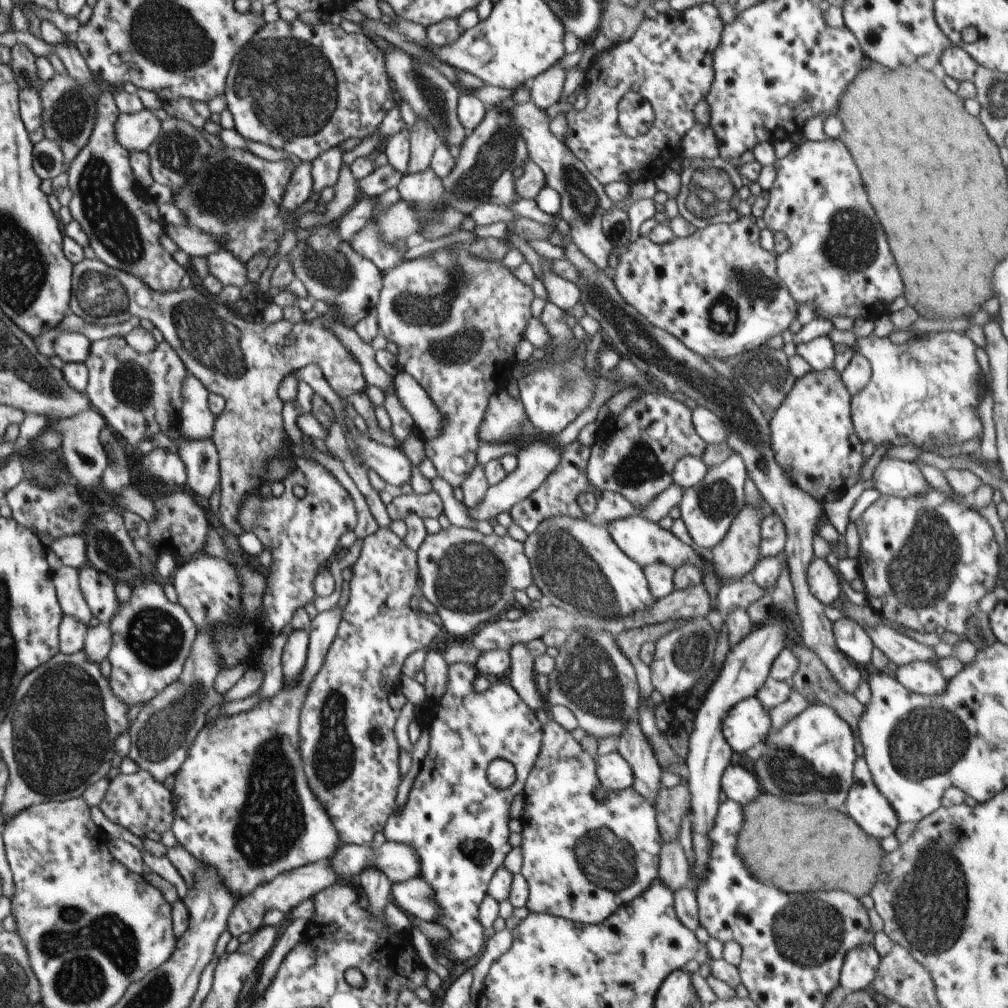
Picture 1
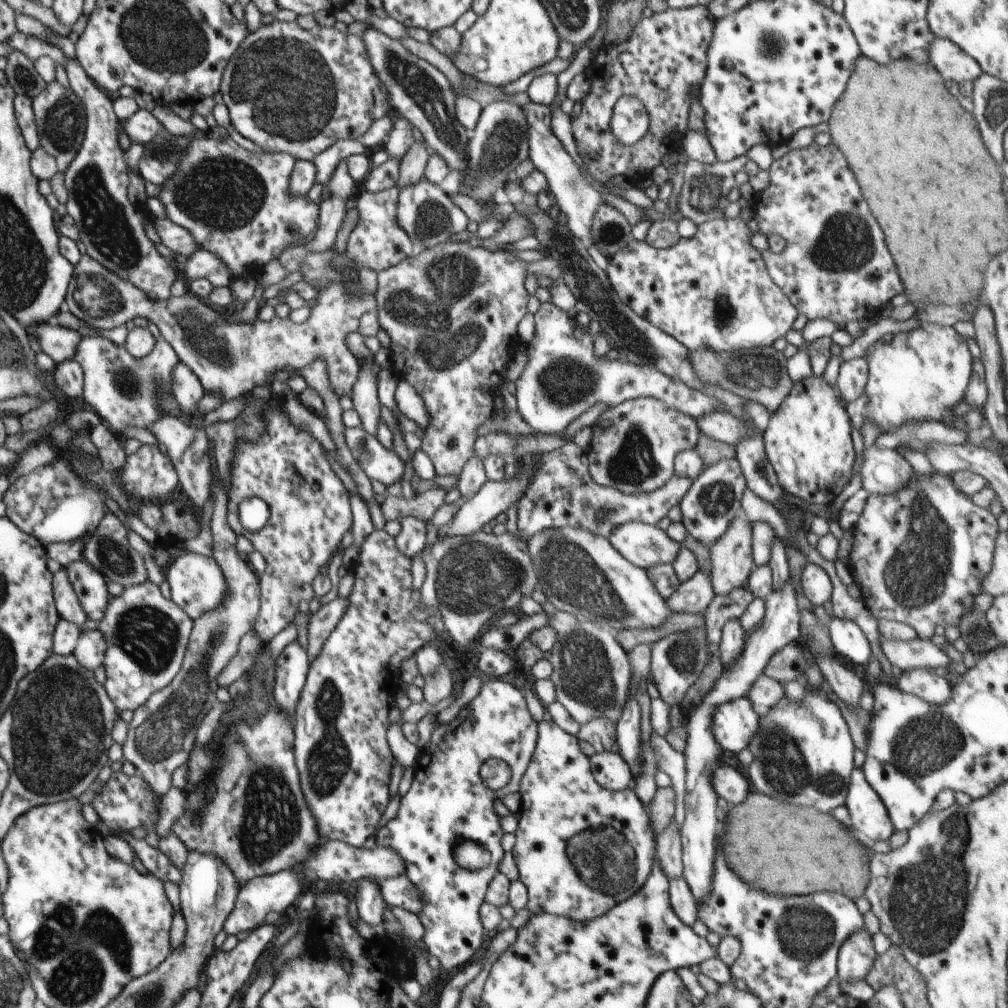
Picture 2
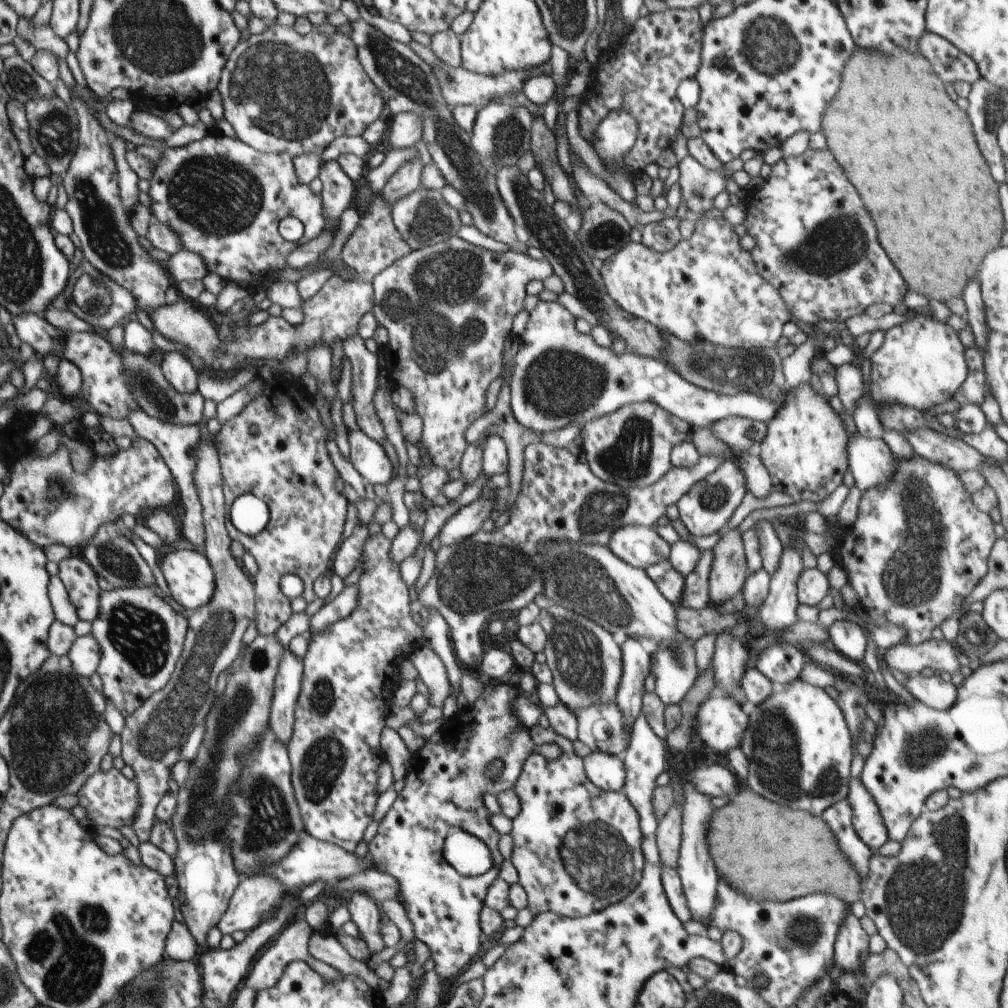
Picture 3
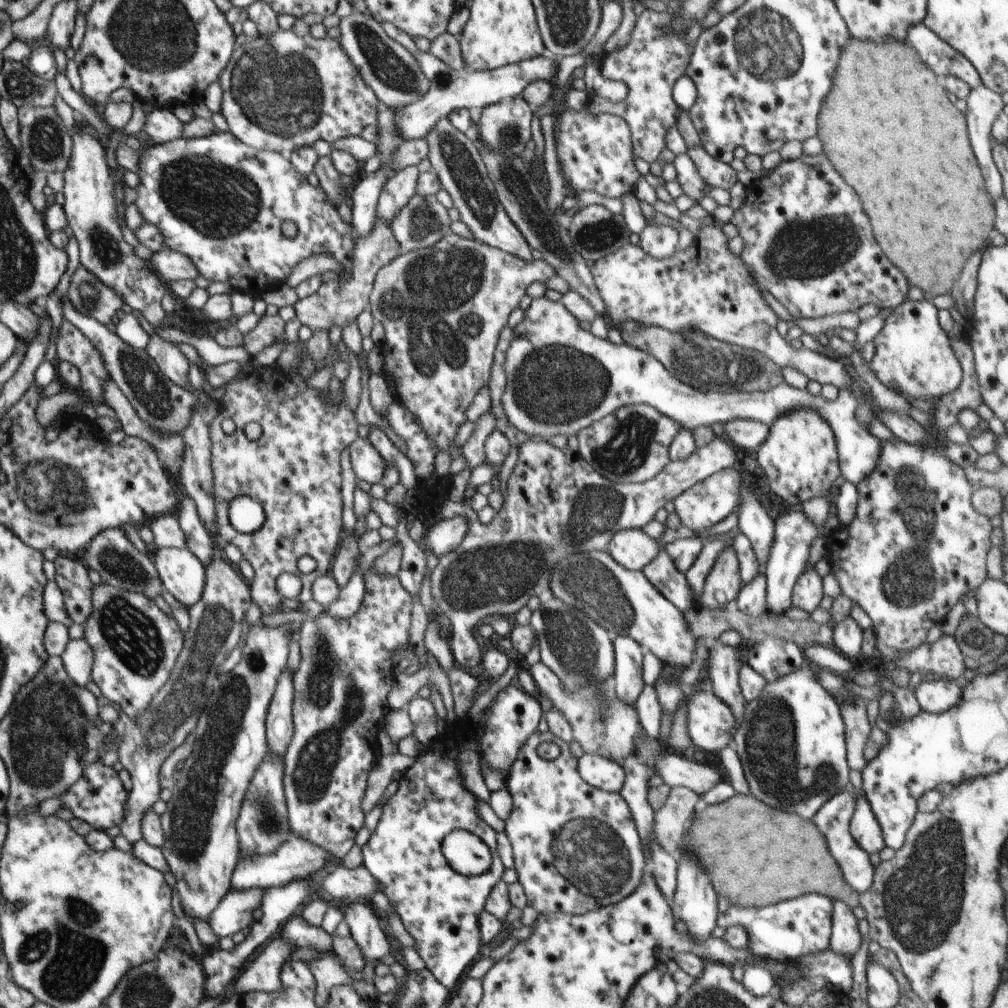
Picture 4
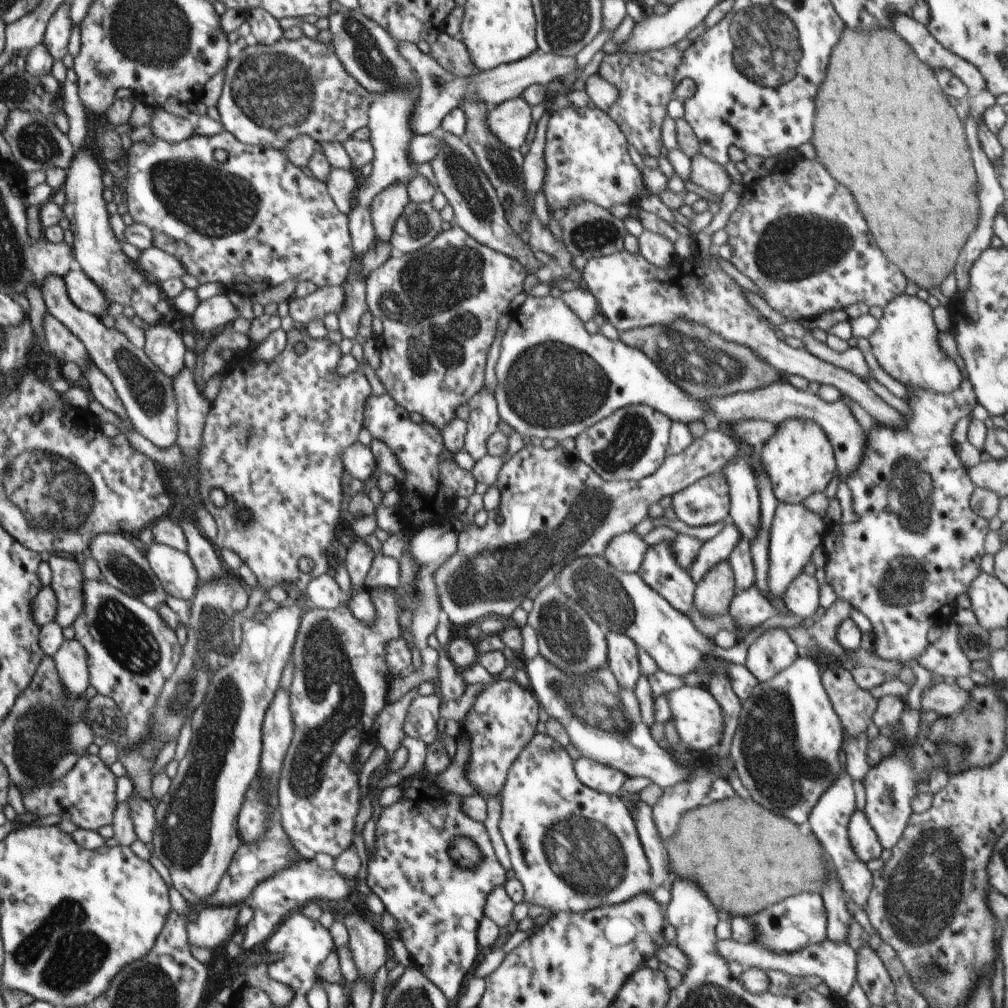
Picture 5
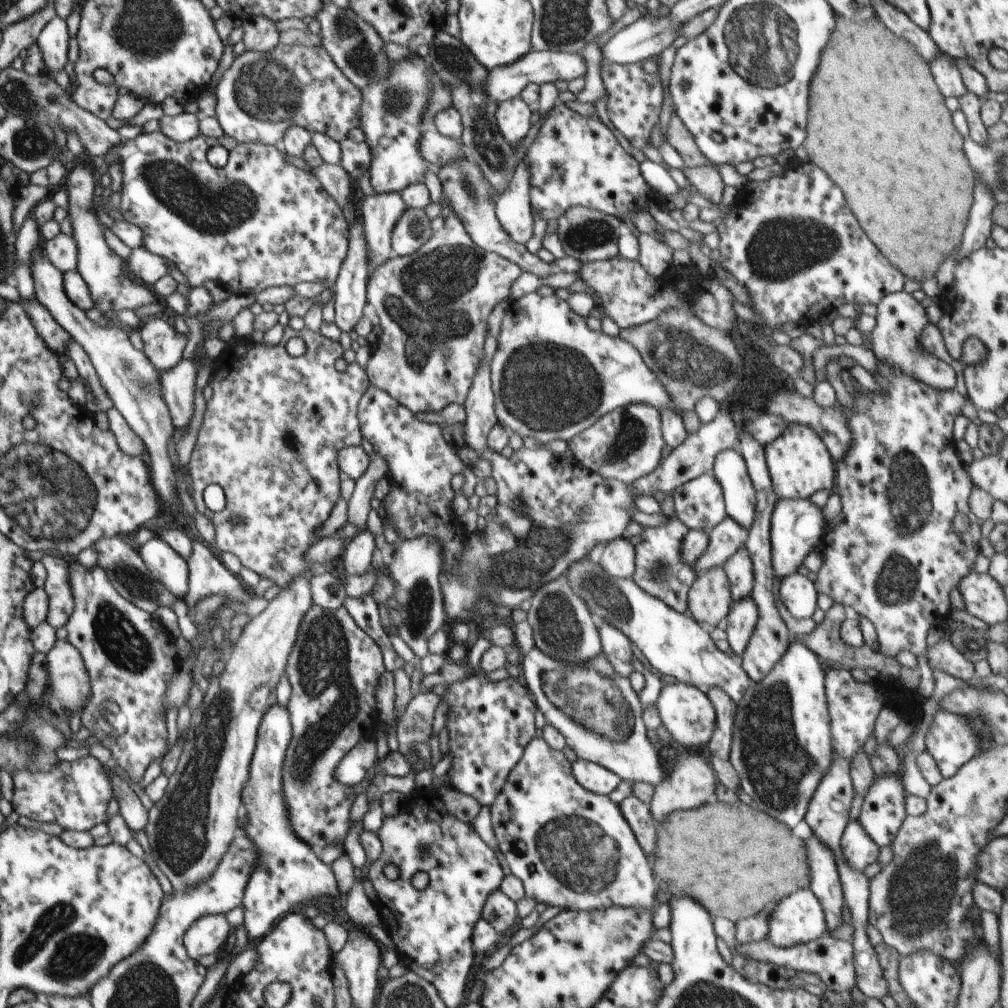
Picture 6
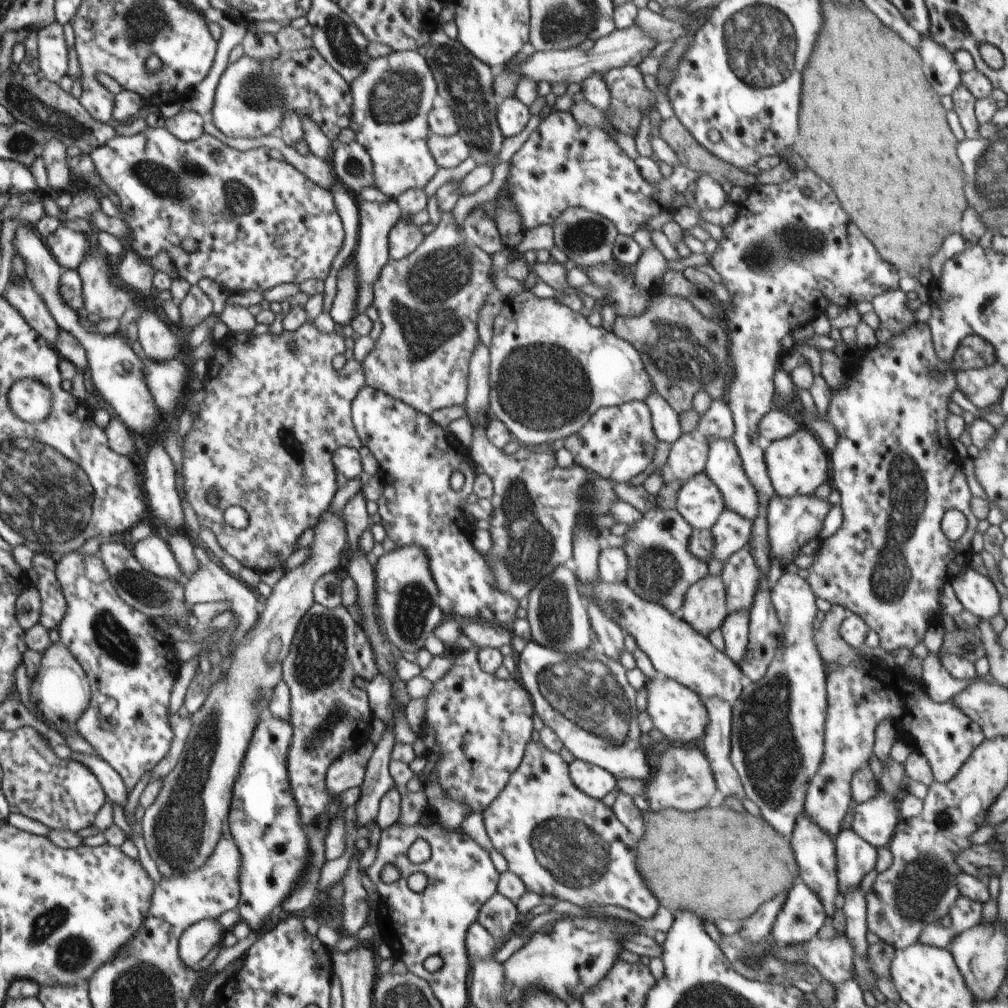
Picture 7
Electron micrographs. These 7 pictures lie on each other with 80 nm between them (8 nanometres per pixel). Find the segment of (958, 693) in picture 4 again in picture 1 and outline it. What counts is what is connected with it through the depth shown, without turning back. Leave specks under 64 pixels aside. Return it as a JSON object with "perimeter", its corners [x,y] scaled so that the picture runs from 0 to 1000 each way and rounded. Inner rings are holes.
{"perimeter":[[[930,655],[905,656],[893,660],[887,669],[901,685],[914,689],[930,689],[938,686],[939,675],[933,668]]]}

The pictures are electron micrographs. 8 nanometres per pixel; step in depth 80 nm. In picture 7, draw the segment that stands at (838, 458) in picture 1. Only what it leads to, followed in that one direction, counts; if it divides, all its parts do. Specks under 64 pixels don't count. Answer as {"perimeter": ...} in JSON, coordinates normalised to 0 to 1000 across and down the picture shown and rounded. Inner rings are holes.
{"perimeter":[[[800,423],[790,426],[784,433],[766,438],[758,447],[761,467],[774,493],[786,494],[790,491],[807,491],[809,486],[821,478],[821,456],[816,441]]]}

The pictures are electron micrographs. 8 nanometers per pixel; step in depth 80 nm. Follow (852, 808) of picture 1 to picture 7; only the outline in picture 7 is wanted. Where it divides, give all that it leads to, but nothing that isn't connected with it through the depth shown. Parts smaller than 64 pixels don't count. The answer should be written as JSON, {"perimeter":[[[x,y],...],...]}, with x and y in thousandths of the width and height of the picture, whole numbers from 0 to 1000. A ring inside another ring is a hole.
{"perimeter":[[[845,821],[834,823],[827,834],[834,898],[840,883],[853,878],[857,869],[867,862],[870,841]]]}

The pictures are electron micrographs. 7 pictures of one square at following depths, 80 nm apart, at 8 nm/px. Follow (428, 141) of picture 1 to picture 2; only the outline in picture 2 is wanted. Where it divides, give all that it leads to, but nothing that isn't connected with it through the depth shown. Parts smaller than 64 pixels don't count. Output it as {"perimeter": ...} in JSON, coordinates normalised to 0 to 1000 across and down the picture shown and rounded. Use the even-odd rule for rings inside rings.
{"perimeter":[[[411,140],[409,147],[407,147],[398,158],[393,187],[397,188],[397,187],[401,187],[401,185],[409,185],[409,183],[417,181],[427,155],[428,151],[421,141]]]}

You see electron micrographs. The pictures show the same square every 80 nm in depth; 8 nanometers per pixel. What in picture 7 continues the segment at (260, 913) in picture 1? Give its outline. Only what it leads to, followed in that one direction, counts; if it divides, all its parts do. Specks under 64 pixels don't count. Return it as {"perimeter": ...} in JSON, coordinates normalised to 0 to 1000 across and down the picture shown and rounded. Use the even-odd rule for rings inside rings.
{"perimeter":[[[200,912],[186,921],[178,935],[178,947],[186,959],[198,962],[200,950],[219,940],[224,924],[215,912]]]}

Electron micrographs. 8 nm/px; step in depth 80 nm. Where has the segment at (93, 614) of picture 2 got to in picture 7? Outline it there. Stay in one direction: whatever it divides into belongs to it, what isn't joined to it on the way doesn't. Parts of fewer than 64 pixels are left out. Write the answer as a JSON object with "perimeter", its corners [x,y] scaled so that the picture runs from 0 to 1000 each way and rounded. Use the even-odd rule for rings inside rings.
{"perimeter":[[[37,549],[32,560],[38,567],[36,583],[41,591],[41,612],[39,617],[48,625],[56,623],[67,607],[67,595],[64,594],[57,572],[57,558],[49,550]]]}

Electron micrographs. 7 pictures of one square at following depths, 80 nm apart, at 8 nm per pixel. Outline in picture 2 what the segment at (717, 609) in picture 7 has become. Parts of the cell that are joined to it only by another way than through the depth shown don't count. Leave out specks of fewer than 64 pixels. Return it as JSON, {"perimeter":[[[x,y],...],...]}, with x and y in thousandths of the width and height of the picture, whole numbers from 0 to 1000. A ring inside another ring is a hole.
{"perimeter":[[[739,509],[730,512],[720,529],[704,543],[705,581],[709,590],[720,591],[728,585],[740,579],[745,565],[750,562],[746,556],[746,519]]]}

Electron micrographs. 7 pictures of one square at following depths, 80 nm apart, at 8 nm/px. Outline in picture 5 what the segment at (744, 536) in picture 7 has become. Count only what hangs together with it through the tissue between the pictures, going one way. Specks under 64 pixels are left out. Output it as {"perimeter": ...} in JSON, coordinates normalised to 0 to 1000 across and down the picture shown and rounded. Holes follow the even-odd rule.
{"perimeter":[[[722,516],[722,520],[714,530],[696,541],[692,552],[682,565],[689,579],[691,580],[707,562],[722,555],[735,536],[734,527],[726,517]]]}

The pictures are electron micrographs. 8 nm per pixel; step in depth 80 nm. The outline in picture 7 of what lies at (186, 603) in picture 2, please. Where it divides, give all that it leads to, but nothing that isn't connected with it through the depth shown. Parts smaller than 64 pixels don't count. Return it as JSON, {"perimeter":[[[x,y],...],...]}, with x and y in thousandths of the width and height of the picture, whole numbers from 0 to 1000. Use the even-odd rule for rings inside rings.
{"perimeter":[[[151,530],[135,539],[131,548],[141,563],[147,567],[169,577],[183,579],[178,558],[174,555],[169,541],[161,533]]]}

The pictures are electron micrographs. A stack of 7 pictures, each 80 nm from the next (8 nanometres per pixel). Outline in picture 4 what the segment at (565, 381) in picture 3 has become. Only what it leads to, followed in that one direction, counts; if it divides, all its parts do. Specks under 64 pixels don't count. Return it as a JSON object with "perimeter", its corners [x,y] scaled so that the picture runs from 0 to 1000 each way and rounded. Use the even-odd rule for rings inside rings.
{"perimeter":[[[542,295],[529,297],[526,304],[520,308],[518,319],[508,327],[508,339],[502,347],[502,360],[500,361],[503,374],[503,383],[498,393],[498,402],[504,417],[514,427],[525,434],[536,433],[543,437],[548,433],[562,433],[572,431],[579,425],[597,415],[612,409],[622,402],[644,402],[651,405],[656,411],[671,417],[678,426],[687,429],[693,424],[704,424],[708,420],[718,422],[729,416],[741,416],[753,418],[762,423],[766,422],[770,415],[781,411],[783,408],[799,404],[805,404],[815,413],[815,416],[825,425],[830,439],[832,451],[832,464],[834,472],[844,480],[851,480],[857,474],[861,474],[873,457],[876,440],[861,427],[856,427],[848,410],[850,407],[850,394],[845,386],[839,384],[832,389],[829,398],[819,398],[816,394],[807,393],[799,387],[791,387],[779,379],[762,388],[694,388],[680,380],[675,380],[667,369],[655,360],[651,355],[637,347],[620,341],[607,341],[601,335],[596,336],[578,327],[575,319],[560,305],[557,300],[544,298]]]}

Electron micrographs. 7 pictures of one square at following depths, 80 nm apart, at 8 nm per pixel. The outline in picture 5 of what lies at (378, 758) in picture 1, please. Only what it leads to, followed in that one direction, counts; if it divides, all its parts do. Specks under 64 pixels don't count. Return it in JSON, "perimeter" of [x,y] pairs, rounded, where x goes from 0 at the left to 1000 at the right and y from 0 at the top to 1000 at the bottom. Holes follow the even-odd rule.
{"perimeter":[[[373,550],[370,554],[367,565],[362,573],[362,583],[366,588],[366,591],[370,597],[373,614],[370,619],[363,619],[351,612],[351,610],[343,603],[343,601],[337,601],[334,604],[315,604],[312,603],[310,606],[306,607],[299,612],[299,618],[294,630],[294,637],[291,643],[290,653],[293,657],[292,671],[290,674],[290,679],[287,683],[288,688],[288,704],[290,709],[290,714],[292,717],[291,733],[286,741],[286,746],[284,747],[279,767],[277,768],[276,780],[274,782],[274,802],[278,808],[279,819],[285,825],[285,828],[294,836],[296,841],[303,843],[308,848],[313,846],[323,846],[327,849],[334,850],[341,844],[347,842],[350,838],[349,831],[351,827],[351,813],[355,808],[356,797],[357,797],[357,776],[355,775],[355,770],[357,769],[356,758],[354,757],[354,750],[356,749],[356,741],[359,736],[369,736],[373,735],[373,726],[375,718],[373,716],[374,710],[379,706],[381,700],[384,696],[384,687],[386,684],[386,679],[388,677],[389,670],[385,666],[385,661],[383,660],[383,639],[385,637],[395,634],[398,632],[400,627],[397,626],[397,617],[395,613],[402,604],[405,604],[405,599],[402,599],[398,590],[400,586],[397,583],[397,563],[395,556],[391,553],[386,553],[380,550]]]}

